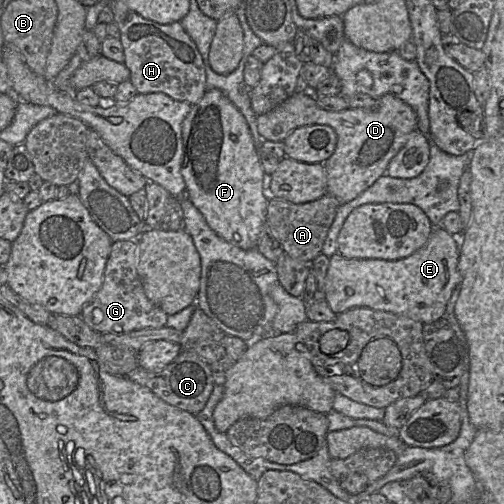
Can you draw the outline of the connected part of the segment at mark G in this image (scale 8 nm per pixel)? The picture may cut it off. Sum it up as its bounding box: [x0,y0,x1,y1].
[80,240,168,333]

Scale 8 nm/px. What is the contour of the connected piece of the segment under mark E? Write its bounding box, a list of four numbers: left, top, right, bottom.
[324,226,461,324]

